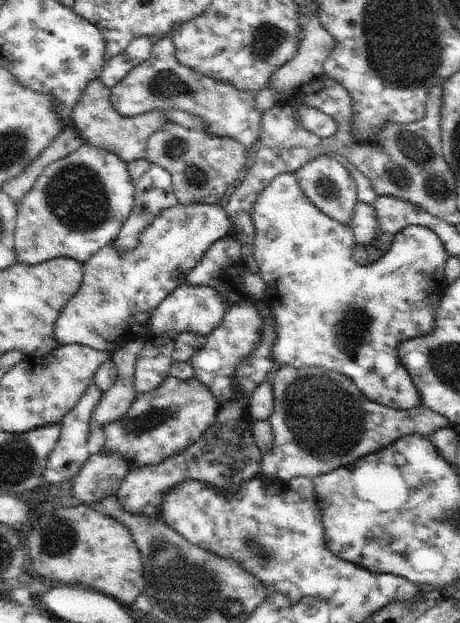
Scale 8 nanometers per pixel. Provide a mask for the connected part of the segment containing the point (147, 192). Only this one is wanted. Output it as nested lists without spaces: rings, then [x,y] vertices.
[[[160,165],[152,166],[135,183],[135,203],[131,213],[125,220],[118,238],[113,246],[121,255],[131,253],[141,243],[141,237],[152,224],[152,221],[163,211],[178,205],[171,172]]]

